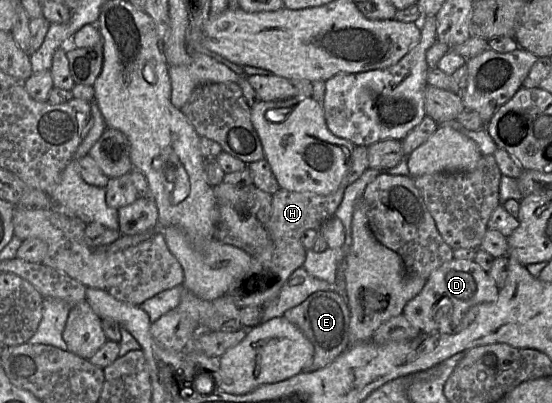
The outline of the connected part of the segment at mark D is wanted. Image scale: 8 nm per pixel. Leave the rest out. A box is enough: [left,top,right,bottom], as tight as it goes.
[402,259,499,334]

